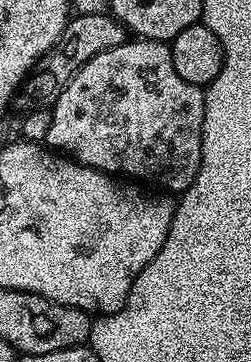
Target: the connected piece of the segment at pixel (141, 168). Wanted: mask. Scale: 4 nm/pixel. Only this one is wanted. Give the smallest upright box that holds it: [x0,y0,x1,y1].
[45,40,205,192]

